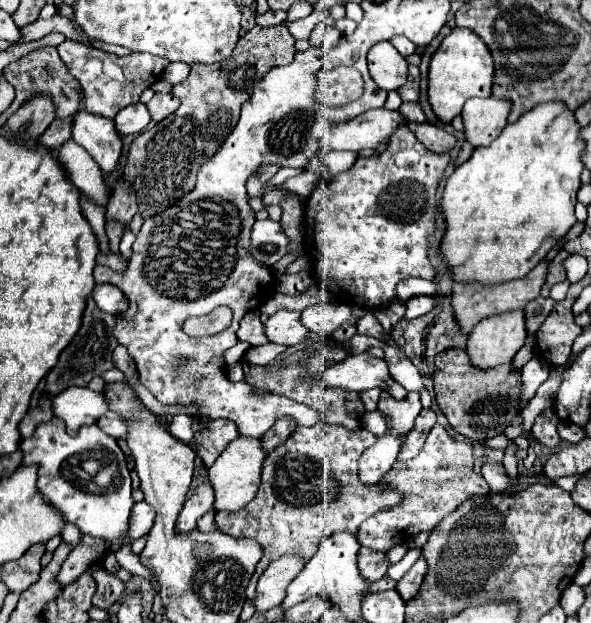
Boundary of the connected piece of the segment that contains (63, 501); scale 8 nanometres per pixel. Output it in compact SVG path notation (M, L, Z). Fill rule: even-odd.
M56 416L48 422L36 424L36 430L30 438L24 438L20 444L22 450L22 464L38 464L38 492L46 504L50 504L54 510L58 510L68 522L76 524L80 532L90 532L92 536L102 536L106 540L118 540L120 536L126 536L128 532L128 516L134 506L132 500L132 486L130 486L130 474L126 468L126 458L120 446L112 436L102 432L96 424L82 426L76 436L70 436ZM94 448L108 450L114 454L114 460L118 464L120 472L120 486L118 490L106 490L94 484L92 476L84 472L82 460L88 452Z

